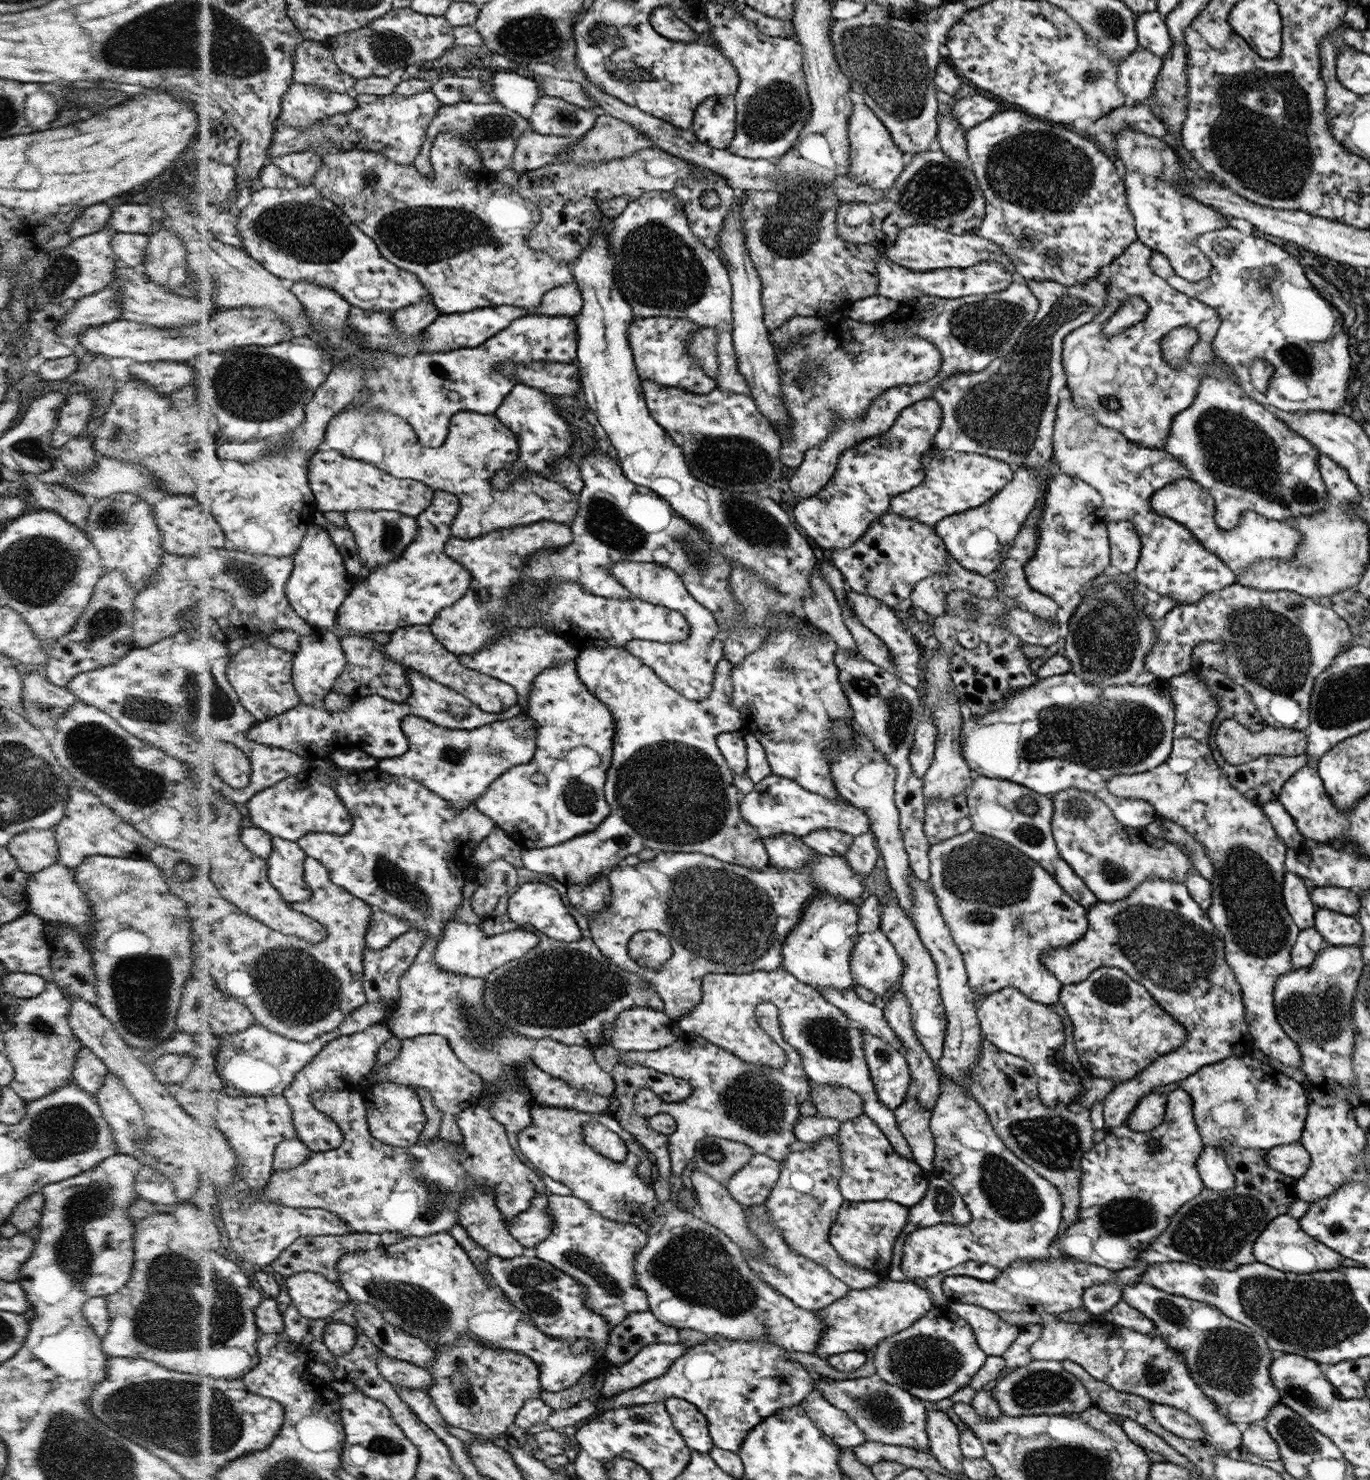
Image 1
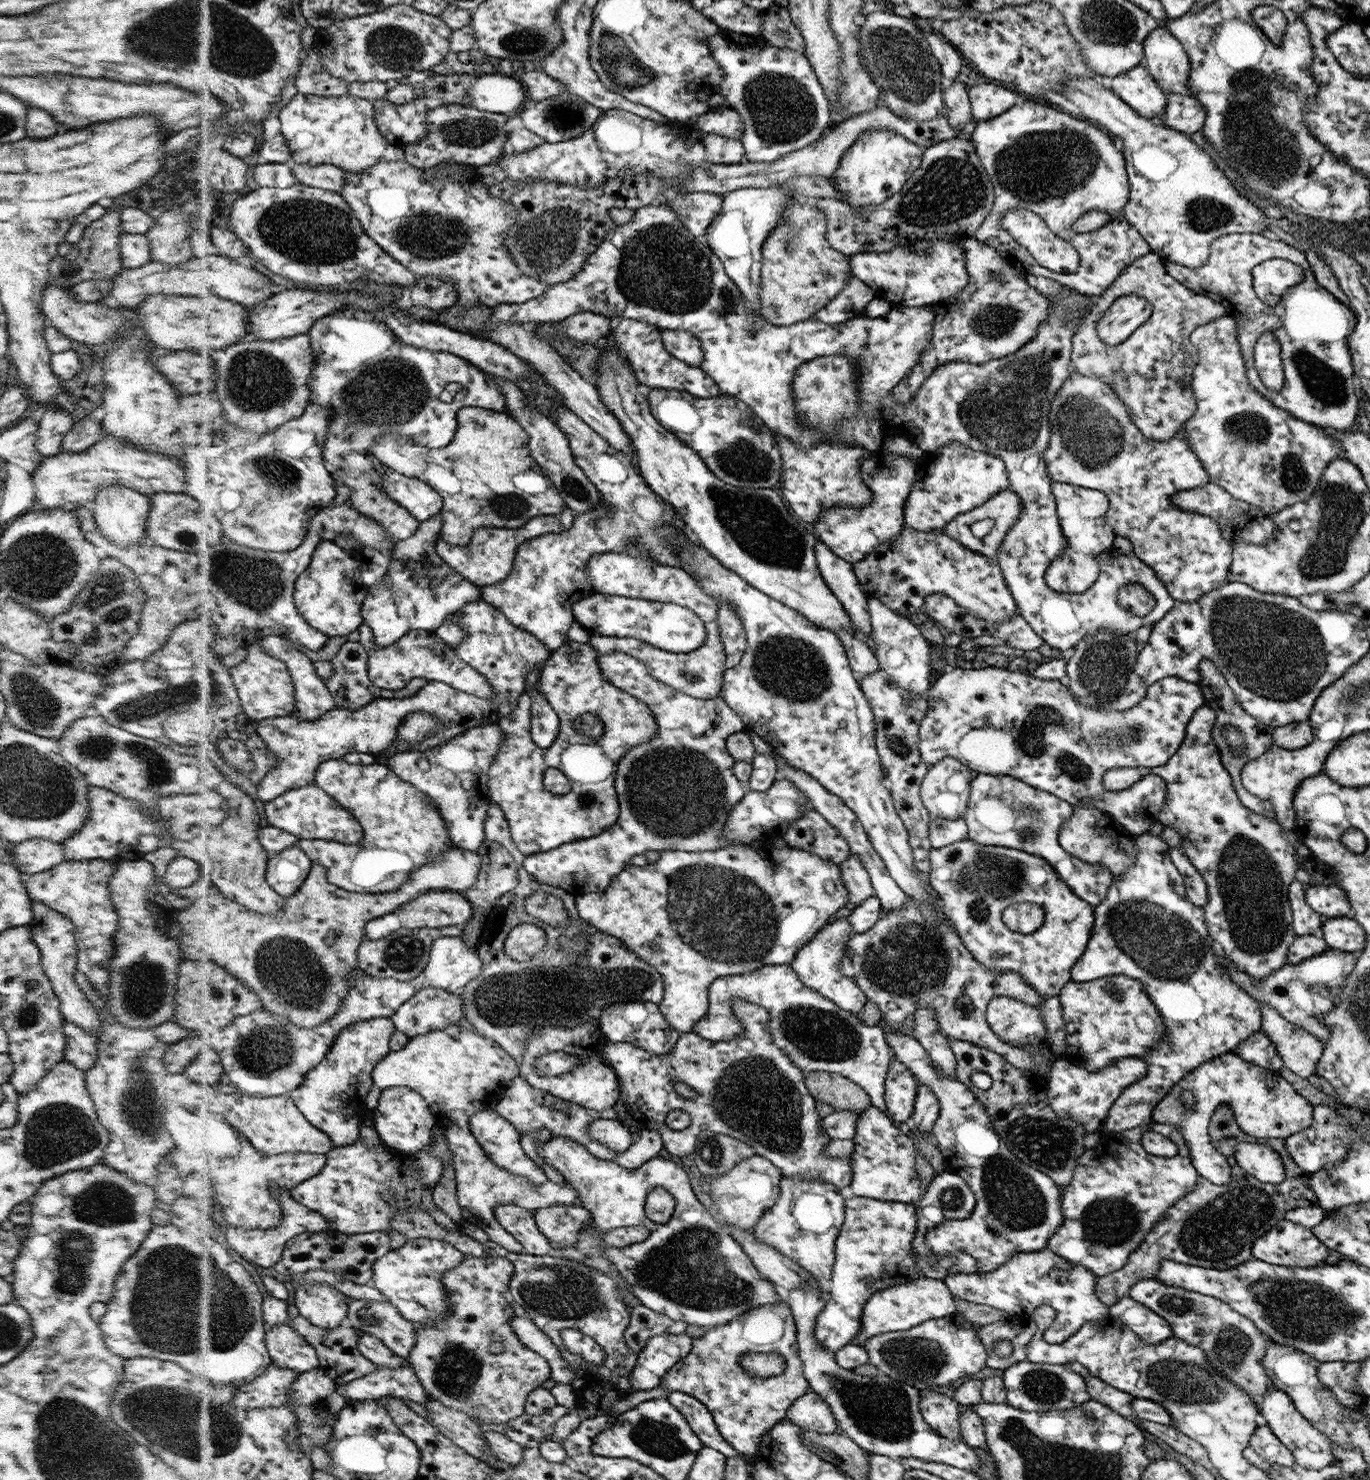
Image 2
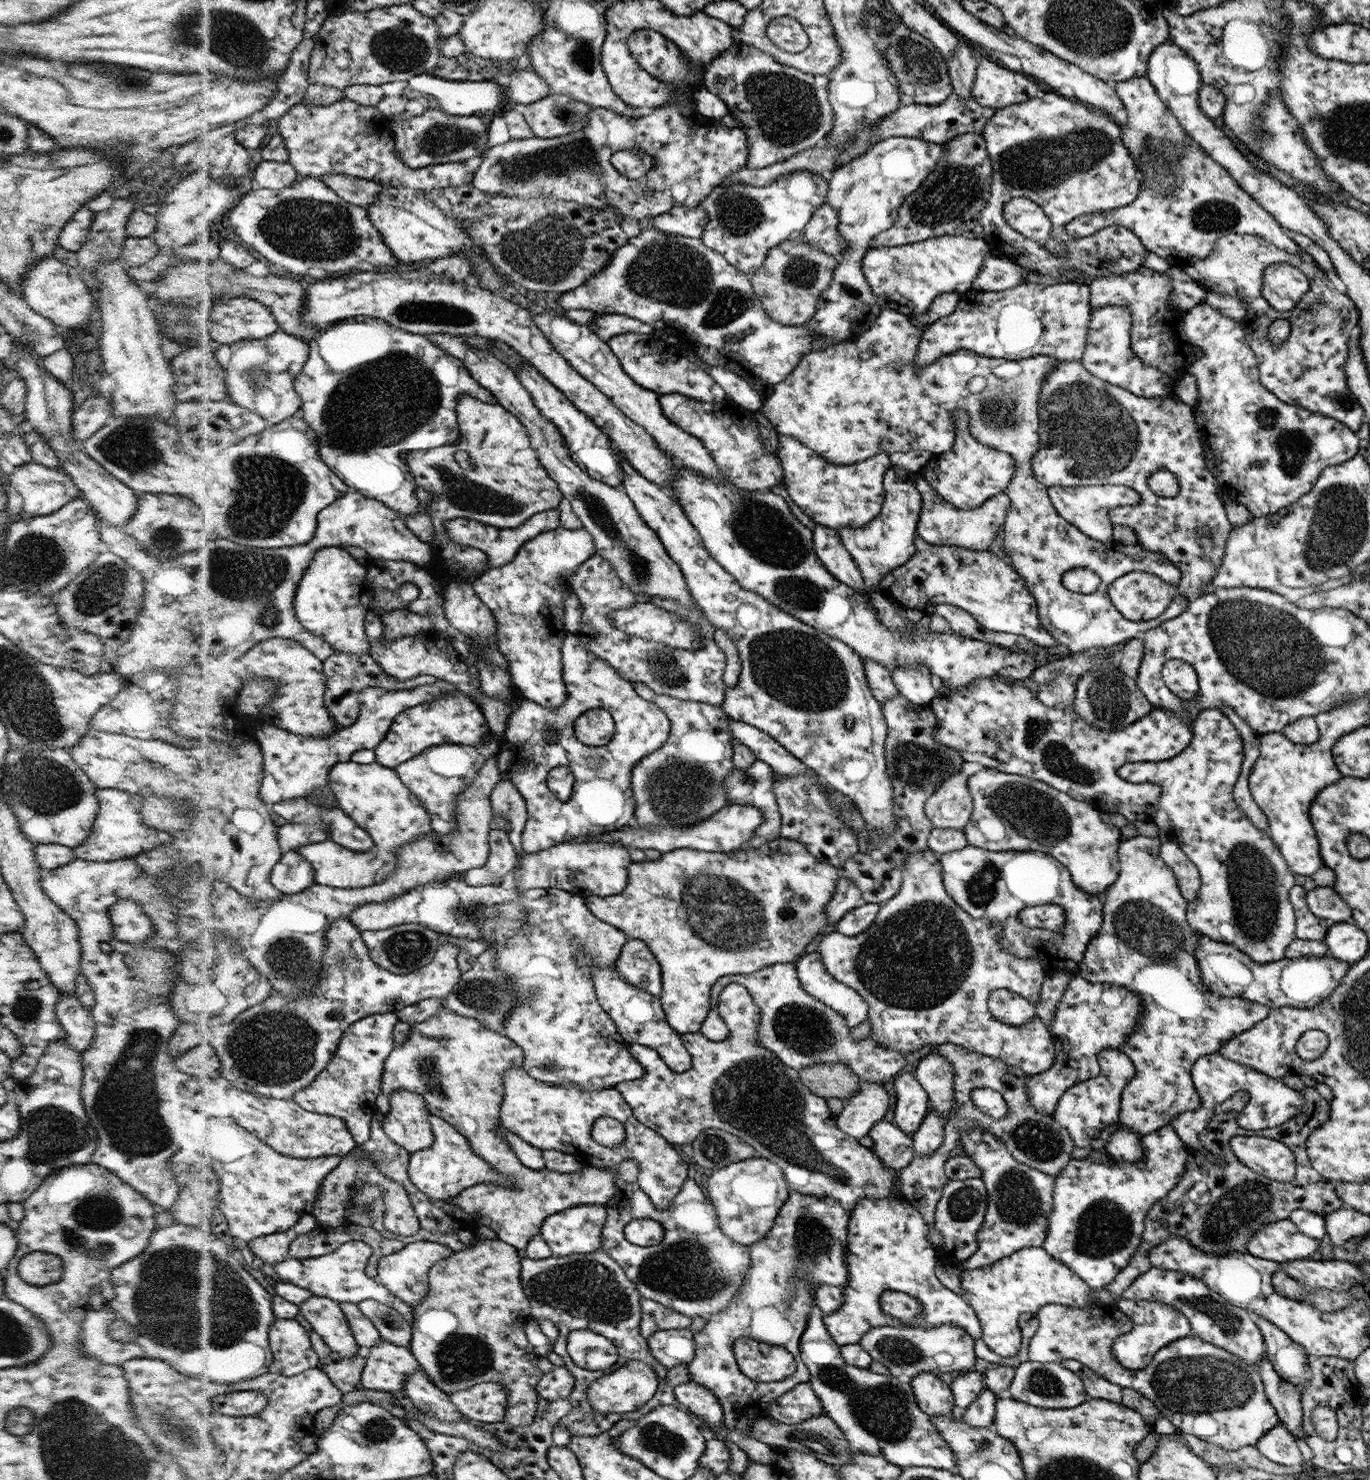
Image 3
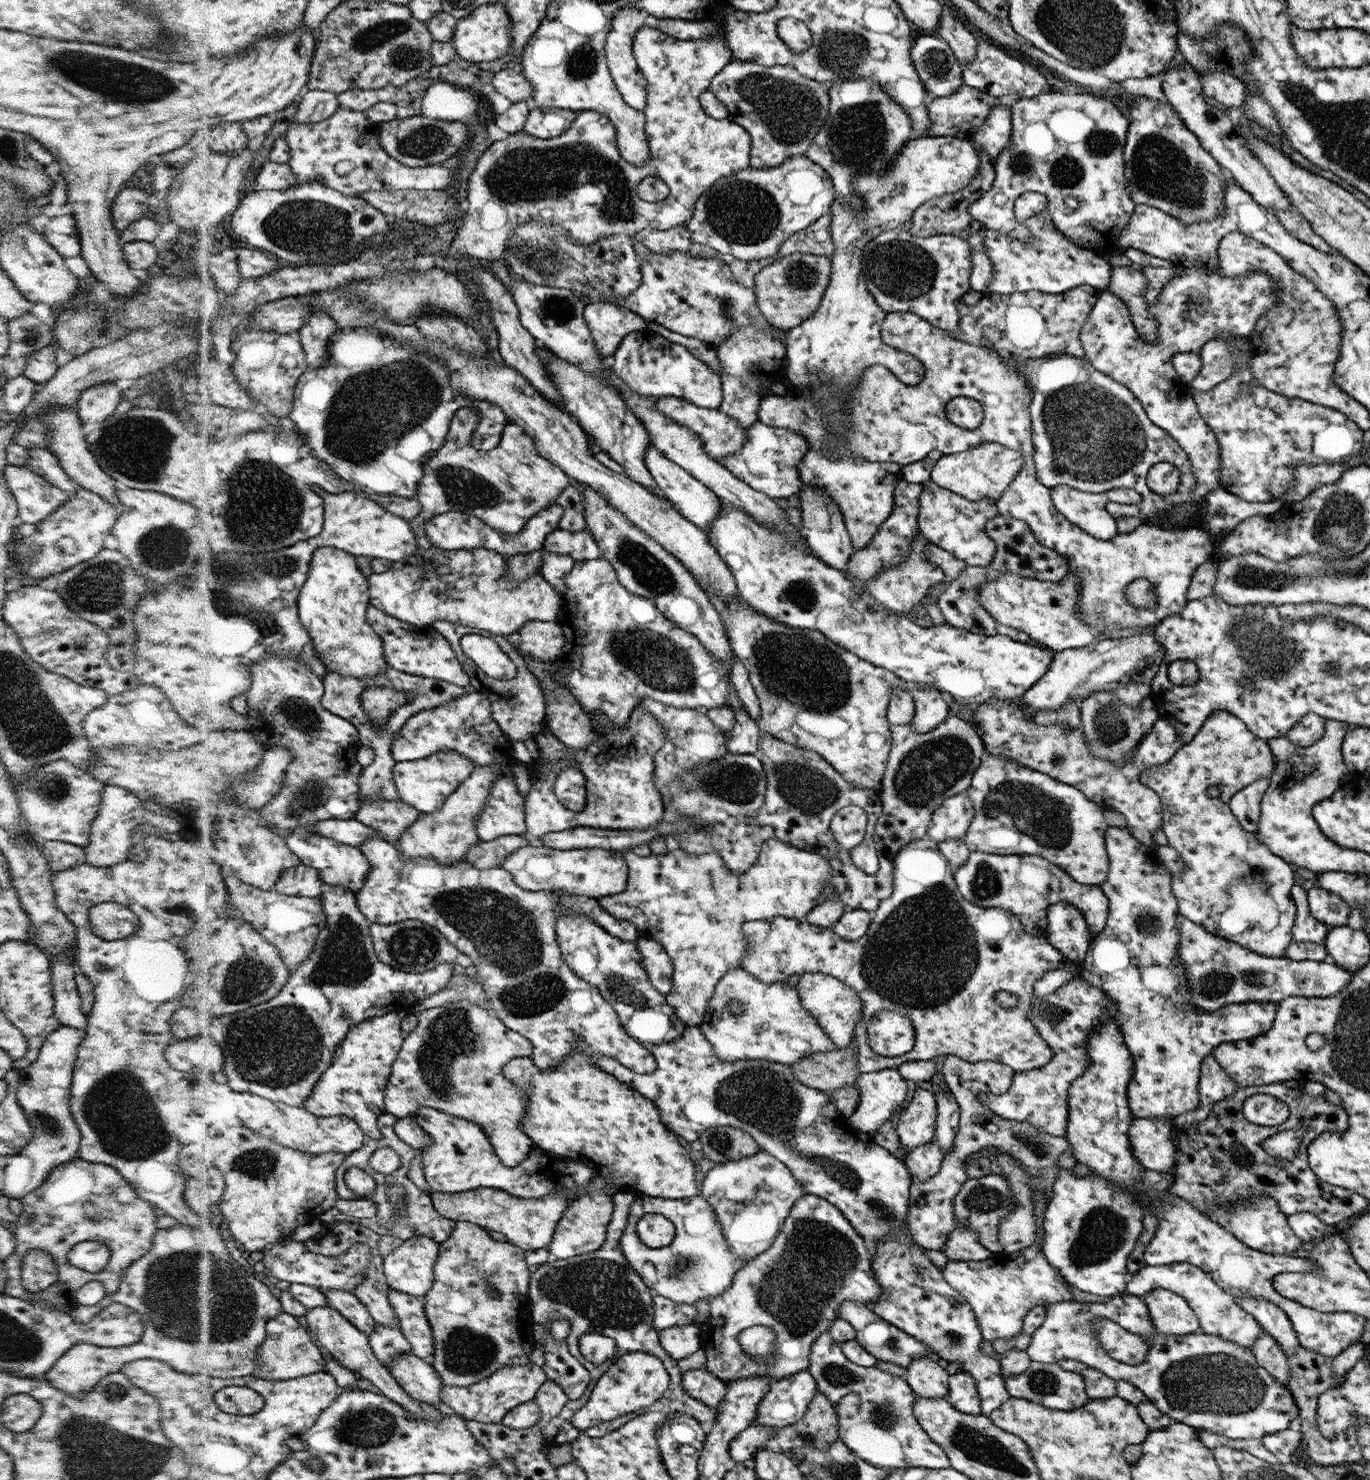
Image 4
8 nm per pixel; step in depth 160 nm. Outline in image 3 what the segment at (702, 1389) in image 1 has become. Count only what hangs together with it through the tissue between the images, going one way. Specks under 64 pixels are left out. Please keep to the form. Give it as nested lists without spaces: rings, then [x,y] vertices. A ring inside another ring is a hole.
[[[791,1191],[787,1202],[780,1207],[775,1224],[766,1238],[749,1246],[751,1268],[745,1278],[745,1284],[741,1286],[741,1291],[725,1310],[709,1316],[708,1323],[704,1328],[694,1334],[695,1358],[687,1364],[690,1373],[688,1374],[689,1380],[703,1384],[716,1395],[719,1403],[723,1405],[722,1424],[728,1430],[739,1430],[747,1436],[753,1436],[751,1431],[753,1422],[759,1418],[770,1418],[769,1408],[776,1398],[787,1394],[800,1382],[809,1382],[811,1379],[810,1370],[802,1359],[802,1334],[807,1328],[807,1316],[815,1305],[813,1290],[818,1283],[843,1287],[848,1282],[846,1256],[849,1238],[850,1216],[839,1200]],[[740,1336],[748,1336],[758,1342],[786,1348],[793,1354],[795,1363],[798,1365],[794,1375],[768,1383],[753,1381],[750,1377],[743,1376],[734,1353],[734,1344],[737,1339],[740,1339]]]

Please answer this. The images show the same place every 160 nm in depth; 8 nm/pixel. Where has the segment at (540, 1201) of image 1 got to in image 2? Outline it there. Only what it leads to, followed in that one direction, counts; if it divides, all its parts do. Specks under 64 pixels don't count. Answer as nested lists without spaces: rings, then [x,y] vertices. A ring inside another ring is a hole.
[[[500,1205],[497,1213],[504,1229],[522,1242],[524,1252],[540,1256],[554,1253],[548,1238],[538,1230],[534,1214],[528,1209],[516,1205]]]

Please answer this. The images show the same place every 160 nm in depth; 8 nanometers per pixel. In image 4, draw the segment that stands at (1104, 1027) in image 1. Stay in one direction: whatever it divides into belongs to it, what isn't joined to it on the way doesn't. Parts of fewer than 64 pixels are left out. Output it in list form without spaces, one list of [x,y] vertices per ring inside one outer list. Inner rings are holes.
[[[1080,977],[1070,979],[1044,998],[1035,996],[1032,1004],[1029,1017],[1043,1039],[1051,1045],[1053,1059],[1042,1068],[1017,1072],[1006,1093],[998,1097],[983,1096],[980,1103],[1006,1120],[1027,1122],[1050,1136],[1065,1137],[1071,1110],[1071,1085],[1091,1067],[1087,1047],[1091,1032],[1099,1028],[1107,1018],[1116,1018],[1117,1008],[1107,992]]]

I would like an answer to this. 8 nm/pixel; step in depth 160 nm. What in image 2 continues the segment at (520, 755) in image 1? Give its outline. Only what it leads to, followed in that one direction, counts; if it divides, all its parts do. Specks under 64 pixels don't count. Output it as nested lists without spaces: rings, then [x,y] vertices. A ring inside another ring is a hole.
[[[498,725],[474,727],[451,738],[446,745],[436,749],[396,754],[389,760],[388,765],[398,776],[403,777],[409,783],[415,784],[437,802],[439,809],[447,818],[449,837],[456,847],[477,852],[486,839],[486,820],[492,805],[488,786],[489,780],[491,780],[489,769],[493,766],[496,755],[500,754],[500,747],[504,744],[504,740],[505,734]]]

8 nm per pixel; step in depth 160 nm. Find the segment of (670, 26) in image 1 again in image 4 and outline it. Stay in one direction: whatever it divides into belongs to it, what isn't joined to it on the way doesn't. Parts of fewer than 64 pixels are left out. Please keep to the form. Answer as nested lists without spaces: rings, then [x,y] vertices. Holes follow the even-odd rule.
[[[732,59],[722,71],[711,80],[708,92],[714,93],[727,107],[729,122],[735,122],[751,133],[754,146],[751,150],[751,168],[768,169],[780,167],[780,164],[799,155],[805,155],[824,128],[830,111],[831,84],[815,81],[801,75],[792,65],[774,65],[765,67],[748,61]]]

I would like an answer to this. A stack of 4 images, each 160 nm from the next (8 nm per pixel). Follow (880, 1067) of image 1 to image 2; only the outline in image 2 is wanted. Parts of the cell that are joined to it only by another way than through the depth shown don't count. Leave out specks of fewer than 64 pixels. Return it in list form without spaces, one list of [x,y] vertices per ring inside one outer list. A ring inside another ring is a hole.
[[[894,1058],[887,1072],[886,1086],[887,1115],[896,1124],[906,1126],[915,1112],[918,1078],[903,1061]]]

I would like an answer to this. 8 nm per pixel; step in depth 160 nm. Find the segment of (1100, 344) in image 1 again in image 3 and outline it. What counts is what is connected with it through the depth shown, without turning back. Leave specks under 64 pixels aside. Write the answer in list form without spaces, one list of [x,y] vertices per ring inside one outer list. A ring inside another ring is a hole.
[[[1141,267],[1132,273],[1124,275],[1111,275],[1104,279],[1093,280],[1088,286],[1091,292],[1091,309],[1093,312],[1108,306],[1121,306],[1127,308],[1132,314],[1131,327],[1131,348],[1134,353],[1148,366],[1153,366],[1161,372],[1167,372],[1167,375],[1174,380],[1174,384],[1178,387],[1178,382],[1183,376],[1190,372],[1190,368],[1195,361],[1194,346],[1185,338],[1183,332],[1183,321],[1186,312],[1180,312],[1169,307],[1168,300],[1171,300],[1173,294],[1173,282],[1170,280],[1168,273],[1152,270],[1152,268]]]

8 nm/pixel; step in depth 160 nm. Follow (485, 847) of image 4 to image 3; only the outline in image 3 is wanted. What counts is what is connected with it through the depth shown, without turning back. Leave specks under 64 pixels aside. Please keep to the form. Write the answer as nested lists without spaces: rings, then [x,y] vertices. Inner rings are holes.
[[[490,829],[488,838],[489,855],[480,868],[463,872],[463,878],[472,887],[494,886],[507,882],[507,874],[517,866],[517,854],[508,840],[506,831]]]

